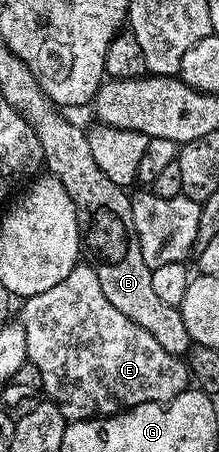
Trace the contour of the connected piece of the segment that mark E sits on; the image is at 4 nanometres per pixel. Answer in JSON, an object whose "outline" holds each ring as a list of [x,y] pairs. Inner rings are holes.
{"outline":[[[78,264],[71,276],[59,280],[55,288],[47,288],[47,292],[24,299],[22,306],[25,307],[19,321],[20,329],[25,331],[28,365],[34,366],[41,374],[44,397],[49,397],[46,399],[56,405],[66,423],[119,414],[144,402],[169,402],[191,382],[188,365],[178,355],[167,352],[147,328],[119,312],[119,308],[115,308],[115,304],[103,294],[103,284],[96,269],[89,266]]]}

